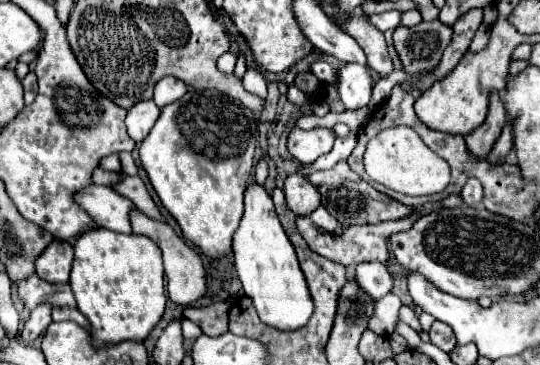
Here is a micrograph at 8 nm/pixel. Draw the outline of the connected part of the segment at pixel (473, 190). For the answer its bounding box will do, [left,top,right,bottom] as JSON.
[461,180,483,206]

